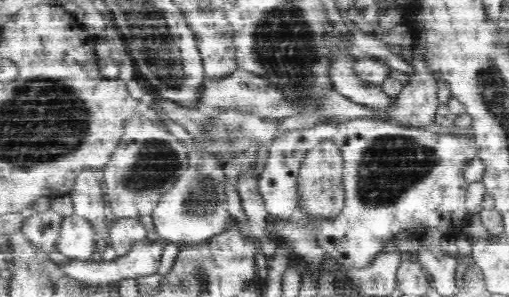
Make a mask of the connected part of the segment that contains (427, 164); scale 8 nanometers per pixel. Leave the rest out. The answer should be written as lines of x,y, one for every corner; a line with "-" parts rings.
355,116
339,124
317,122
311,128
279,134
269,148
267,166
259,176
259,194
263,198
267,214
274,217
295,216
294,220
299,220
299,208
295,208
295,172
301,164
303,152
315,148
317,142
323,140
333,140
339,146
345,160
347,202
339,218
322,224
318,240
330,253
334,264
341,269
369,267
381,256
385,244
407,228
440,227
450,235
458,234
467,221
466,195
470,181
466,179
466,168
478,156
479,150
474,129
473,134
440,134
420,127
405,127
388,119
371,118
373,117

